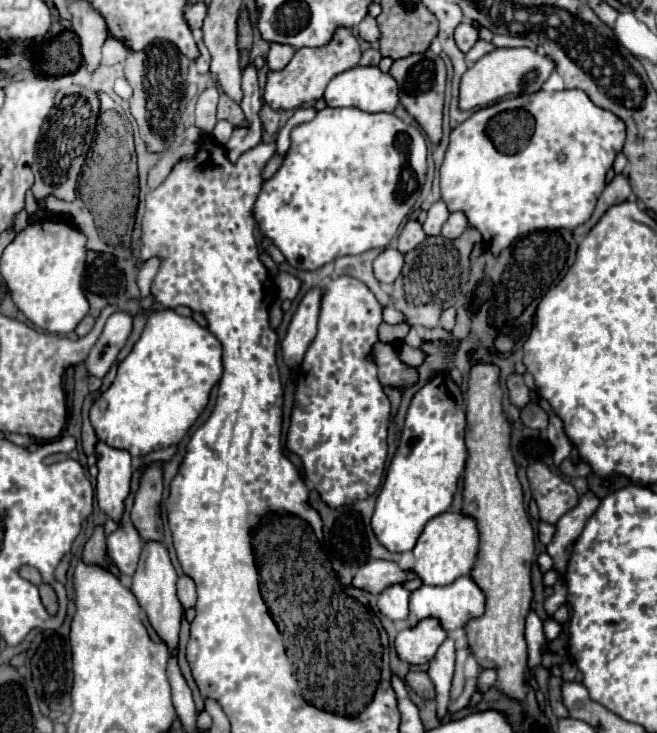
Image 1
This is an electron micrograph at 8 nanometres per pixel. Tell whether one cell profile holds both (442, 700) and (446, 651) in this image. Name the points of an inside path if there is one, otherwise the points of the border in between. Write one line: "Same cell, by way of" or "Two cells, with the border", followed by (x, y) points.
Same cell, by way of (441, 657)

